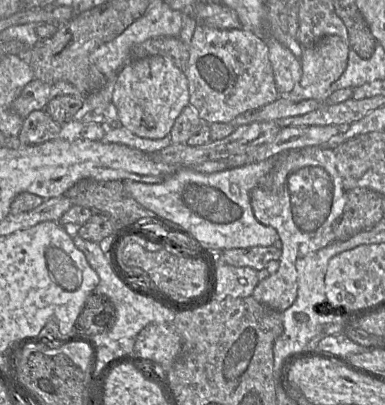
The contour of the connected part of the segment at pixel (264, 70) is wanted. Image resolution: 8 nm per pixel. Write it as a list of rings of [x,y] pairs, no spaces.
[[[196,25],[190,46],[185,75],[188,79],[189,105],[193,106],[203,123],[230,123],[238,115],[277,100],[280,96],[269,60],[266,41],[251,31],[216,29]]]

